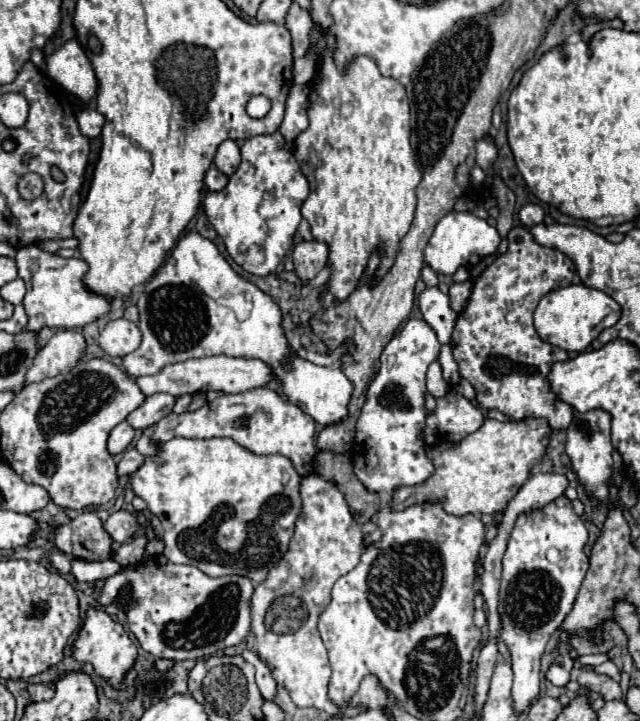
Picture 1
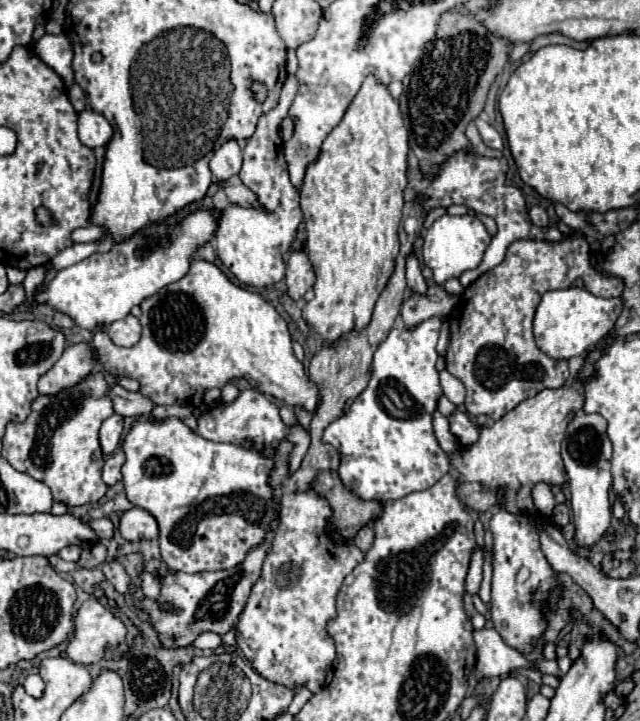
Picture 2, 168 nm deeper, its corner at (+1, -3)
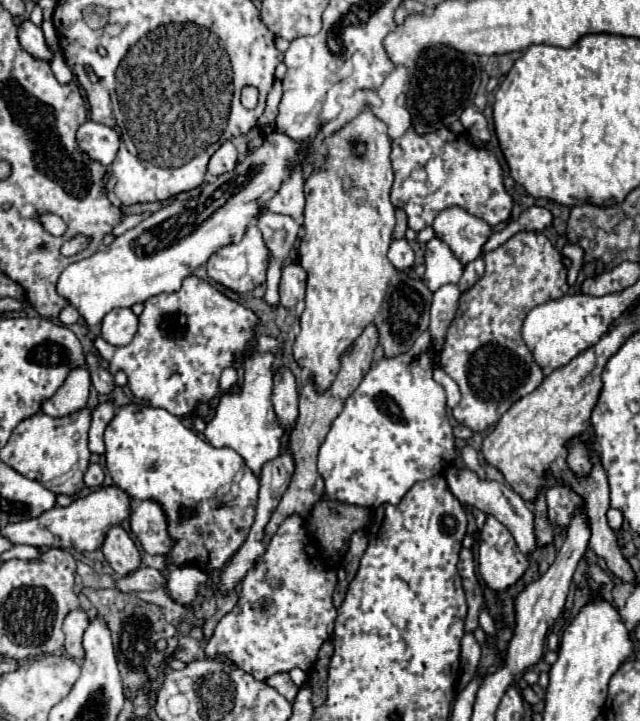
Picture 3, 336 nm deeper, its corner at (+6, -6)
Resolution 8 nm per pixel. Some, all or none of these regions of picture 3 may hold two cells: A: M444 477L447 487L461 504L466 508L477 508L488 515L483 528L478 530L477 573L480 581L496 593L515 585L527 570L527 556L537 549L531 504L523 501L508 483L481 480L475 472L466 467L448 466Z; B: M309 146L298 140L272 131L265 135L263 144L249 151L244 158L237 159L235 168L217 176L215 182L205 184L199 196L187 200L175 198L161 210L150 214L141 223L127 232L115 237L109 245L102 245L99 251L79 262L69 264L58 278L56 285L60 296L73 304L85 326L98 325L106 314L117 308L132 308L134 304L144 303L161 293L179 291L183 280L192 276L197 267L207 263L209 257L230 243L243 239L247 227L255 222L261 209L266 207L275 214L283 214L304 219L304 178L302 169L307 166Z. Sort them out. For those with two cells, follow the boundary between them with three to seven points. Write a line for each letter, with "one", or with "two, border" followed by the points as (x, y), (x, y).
A: two, border (488, 515), (494, 516), (506, 528), (512, 535), (517, 548), (526, 556)
B: two, border (302, 168), (297, 166), (289, 174), (266, 206)

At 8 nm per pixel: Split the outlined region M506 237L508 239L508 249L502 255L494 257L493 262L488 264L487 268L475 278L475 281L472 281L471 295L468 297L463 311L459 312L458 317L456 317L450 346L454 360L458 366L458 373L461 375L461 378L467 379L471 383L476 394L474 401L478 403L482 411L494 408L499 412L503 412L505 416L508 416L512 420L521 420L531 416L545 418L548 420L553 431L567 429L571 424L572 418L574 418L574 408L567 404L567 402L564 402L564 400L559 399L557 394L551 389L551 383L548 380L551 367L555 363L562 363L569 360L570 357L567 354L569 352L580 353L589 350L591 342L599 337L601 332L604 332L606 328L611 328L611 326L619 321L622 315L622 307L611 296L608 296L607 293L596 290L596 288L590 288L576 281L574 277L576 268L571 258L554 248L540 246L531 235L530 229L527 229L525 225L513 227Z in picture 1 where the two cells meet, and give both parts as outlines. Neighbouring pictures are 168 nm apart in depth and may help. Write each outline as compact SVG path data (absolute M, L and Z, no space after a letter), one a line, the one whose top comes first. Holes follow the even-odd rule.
M525 225L513 227L506 237L508 249L494 257L493 262L472 281L471 295L456 317L450 346L458 373L471 383L476 394L474 401L482 411L494 408L512 420L531 416L545 418L553 431L567 429L574 418L574 408L553 392L548 376L555 363L566 362L570 357L566 350L539 338L534 326L534 312L545 294L576 282L576 268L563 252L540 246Z
M576 281L545 294L539 300L534 312L534 326L543 342L562 348L567 353L580 353L589 350L591 342L618 322L621 315L621 305L611 296Z

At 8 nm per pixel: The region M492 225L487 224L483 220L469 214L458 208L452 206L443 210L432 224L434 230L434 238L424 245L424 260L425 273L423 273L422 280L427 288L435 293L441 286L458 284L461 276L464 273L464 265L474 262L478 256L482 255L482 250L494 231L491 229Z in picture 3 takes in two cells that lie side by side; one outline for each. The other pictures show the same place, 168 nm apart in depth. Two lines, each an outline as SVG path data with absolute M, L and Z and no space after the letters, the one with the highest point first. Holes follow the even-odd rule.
M458 206L443 210L432 224L434 235L444 239L452 254L464 265L483 254L485 244L494 233L491 228L492 225Z
M434 236L424 245L425 273L422 280L427 288L435 293L441 286L458 284L464 273L464 263L449 250L448 243L439 236Z

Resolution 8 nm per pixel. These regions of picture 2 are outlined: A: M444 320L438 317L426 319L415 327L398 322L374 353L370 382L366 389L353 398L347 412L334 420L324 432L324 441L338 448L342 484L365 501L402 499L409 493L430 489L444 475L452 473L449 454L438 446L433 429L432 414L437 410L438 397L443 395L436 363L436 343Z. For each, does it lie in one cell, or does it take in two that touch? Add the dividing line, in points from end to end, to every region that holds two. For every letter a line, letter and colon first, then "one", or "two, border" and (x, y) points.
A: one

